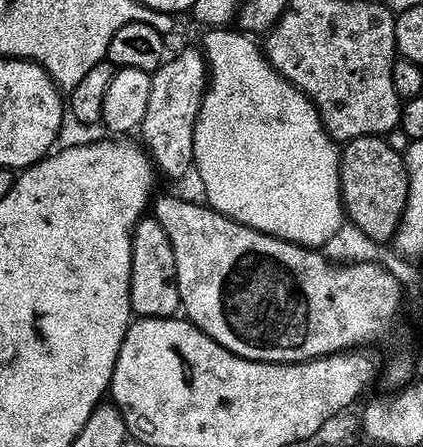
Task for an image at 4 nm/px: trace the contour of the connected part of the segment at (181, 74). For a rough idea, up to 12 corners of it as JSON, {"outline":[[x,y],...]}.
{"outline":[[206,58],[164,62],[141,141],[162,176],[194,168]]}

